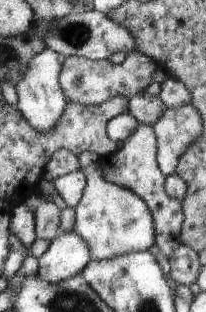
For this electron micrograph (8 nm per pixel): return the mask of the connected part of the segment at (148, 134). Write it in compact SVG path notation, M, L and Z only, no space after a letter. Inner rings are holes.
M138 123L138 128L124 141L122 148L108 154L104 158L97 156L91 161L91 167L102 170L102 176L108 182L127 188L140 196L150 210L154 221L155 244L161 254L172 256L172 252L182 244L180 240L181 226L184 220L182 202L172 200L164 192L165 176L157 164L157 138L153 126Z

